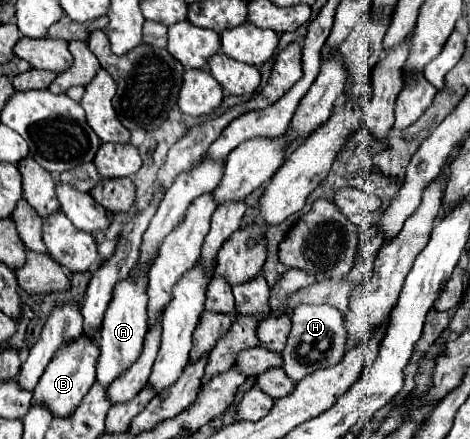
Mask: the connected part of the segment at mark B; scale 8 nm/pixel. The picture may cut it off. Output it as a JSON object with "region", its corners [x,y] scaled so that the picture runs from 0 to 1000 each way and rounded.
{"region":[[[170,765],[149,793],[132,793],[123,811],[106,825],[106,838],[89,852],[89,866],[68,893],[68,925],[89,920],[98,925],[115,952],[145,952],[166,929],[170,911],[183,902],[191,879],[200,875],[200,820],[209,820],[209,784],[200,774],[183,774],[183,765]]]}

